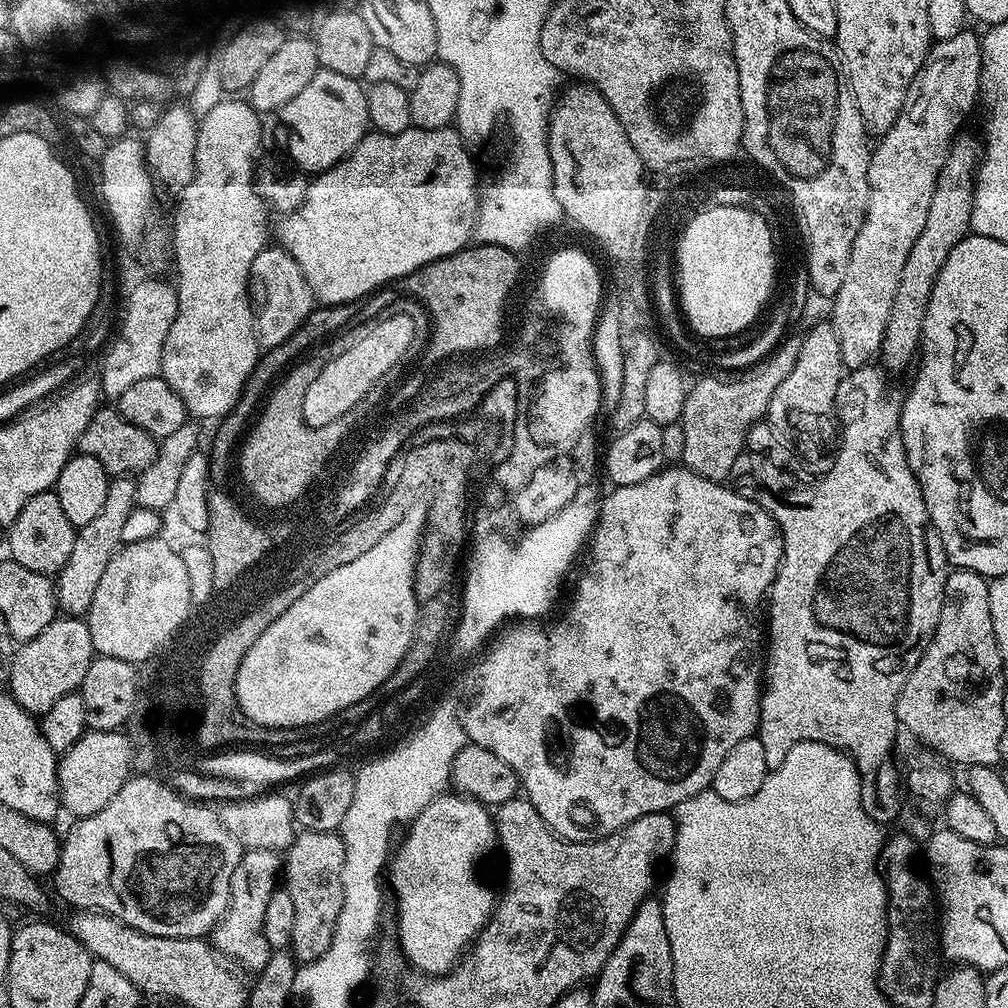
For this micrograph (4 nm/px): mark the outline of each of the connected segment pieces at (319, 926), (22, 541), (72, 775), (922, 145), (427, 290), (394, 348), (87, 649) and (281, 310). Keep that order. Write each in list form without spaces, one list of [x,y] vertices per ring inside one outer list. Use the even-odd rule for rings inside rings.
[[[297,831],[282,860],[282,887],[294,902],[294,932],[290,951],[300,964],[309,964],[326,950],[334,938],[334,926],[342,910],[342,862],[344,839],[336,832]]]
[[[49,490],[30,498],[30,502],[24,507],[23,514],[7,529],[7,532],[8,552],[12,555],[9,557],[15,563],[26,566],[26,570],[56,574],[66,566],[74,550],[77,529],[72,527],[70,518],[66,518],[55,491]]]
[[[85,731],[84,736],[78,738],[78,742],[74,742],[74,746],[70,746],[70,750],[58,760],[61,805],[67,811],[69,808],[76,818],[102,810],[111,802],[114,794],[122,790],[133,768],[132,741],[123,731]]]
[[[971,30],[962,31],[954,38],[935,41],[928,49],[924,65],[910,82],[910,90],[906,90],[906,102],[902,102],[902,110],[894,126],[890,126],[890,130],[879,137],[877,144],[880,145],[871,149],[868,158],[866,218],[862,222],[862,230],[858,230],[858,238],[854,238],[850,263],[846,265],[846,278],[838,289],[838,294],[830,300],[830,323],[834,334],[838,334],[838,350],[842,350],[845,369],[863,368],[877,359],[882,338],[886,334],[886,322],[890,322],[894,289],[898,286],[898,278],[902,278],[902,265],[910,255],[914,238],[922,234],[922,226],[926,223],[926,213],[930,210],[930,198],[934,198],[934,186],[938,182],[942,162],[946,162],[952,141],[956,133],[961,131],[963,124],[960,123],[971,114],[972,107],[975,104],[977,107],[978,104],[982,68],[980,42],[981,37],[975,36]]]
[[[476,242],[454,254],[432,260],[404,277],[408,288],[428,300],[436,315],[435,338],[438,341],[437,346],[431,347],[431,357],[442,356],[446,351],[492,344],[496,340],[501,301],[508,288],[522,276],[516,256],[511,248]]]
[[[400,313],[381,315],[372,325],[373,328],[369,327],[364,336],[358,338],[358,342],[354,342],[350,350],[346,350],[346,354],[331,357],[327,361],[329,364],[325,363],[321,367],[318,378],[310,382],[306,398],[302,398],[302,418],[311,428],[330,426],[336,423],[346,410],[350,410],[351,405],[361,403],[372,380],[375,380],[380,372],[384,372],[404,348],[407,348],[408,340],[411,340],[412,336],[412,324],[401,317]]]
[[[65,615],[52,620],[38,638],[30,638],[19,645],[12,673],[6,681],[7,691],[31,716],[43,718],[58,698],[66,698],[66,694],[80,689],[93,659],[87,619]]]
[[[269,246],[260,252],[259,263],[268,264],[264,268],[264,305],[259,305],[256,312],[256,341],[261,349],[267,350],[278,346],[281,342],[286,342],[314,307],[314,297],[312,287],[306,282],[298,262],[285,248],[279,246]]]

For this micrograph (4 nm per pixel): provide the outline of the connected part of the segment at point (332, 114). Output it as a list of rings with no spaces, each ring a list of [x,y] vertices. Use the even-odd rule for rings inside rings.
[[[321,68],[306,82],[306,87],[294,94],[286,106],[278,113],[280,124],[284,127],[284,140],[288,143],[288,156],[297,164],[299,171],[304,174],[319,174],[332,168],[342,158],[346,158],[362,142],[362,138],[370,131],[368,123],[368,93],[365,85],[357,77],[346,74],[334,74],[334,70]]]

